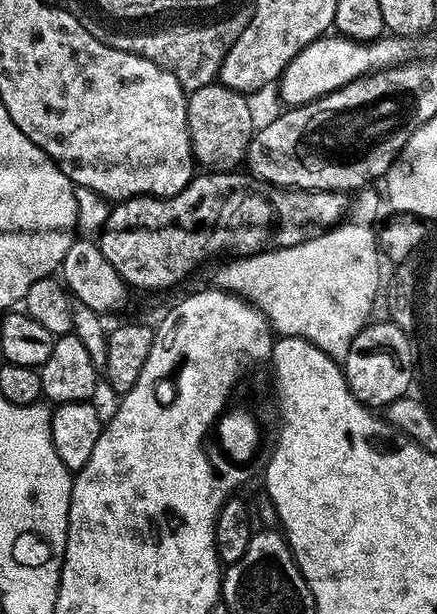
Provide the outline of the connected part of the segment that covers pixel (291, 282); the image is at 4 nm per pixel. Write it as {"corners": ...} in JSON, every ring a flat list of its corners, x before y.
{"corners":[[366,187,356,194,351,212,341,224,326,229,318,237,307,239,295,247,268,249,265,253,253,253,249,257,234,256,226,265,217,269,216,288,227,289,238,294,257,306,258,311,269,320,274,334,282,337,298,337,315,343,332,361,344,362,355,335,370,324,371,299,381,289,378,280,379,246,374,227,376,222,375,206,381,193,376,188]]}

